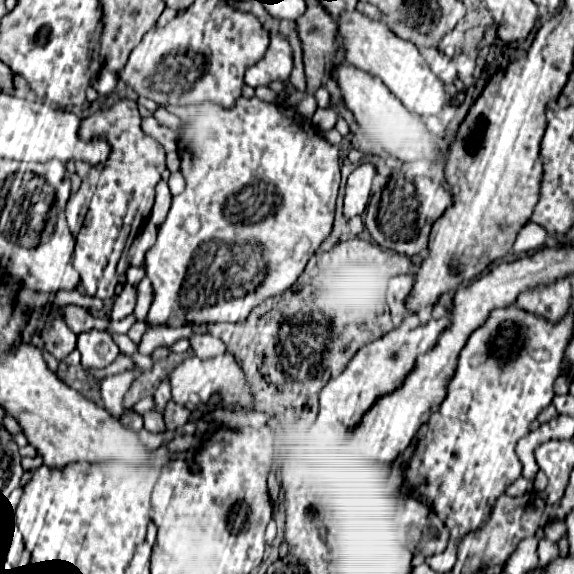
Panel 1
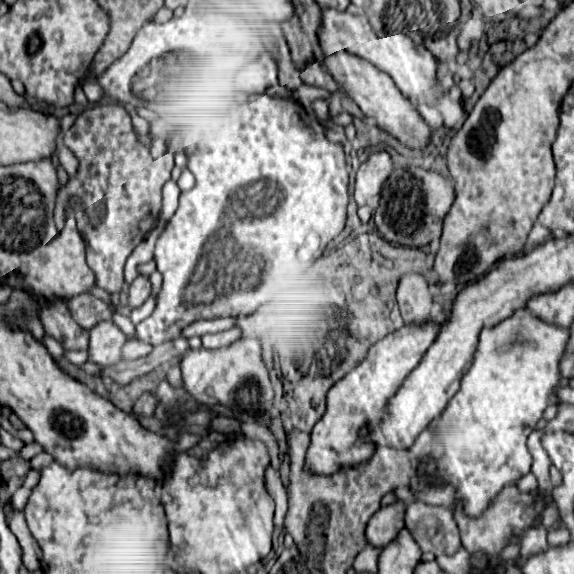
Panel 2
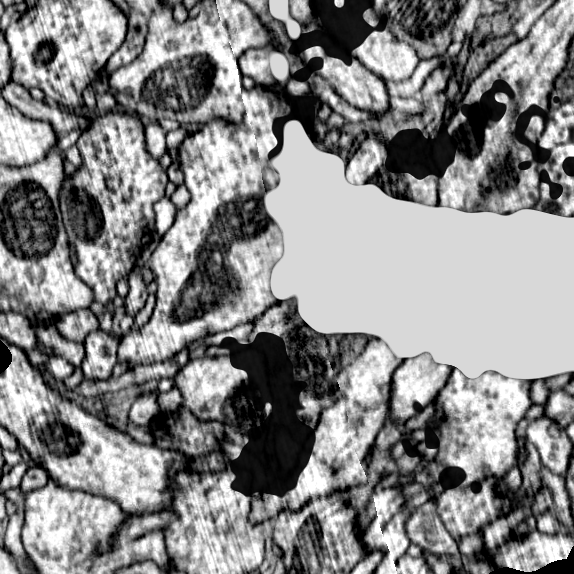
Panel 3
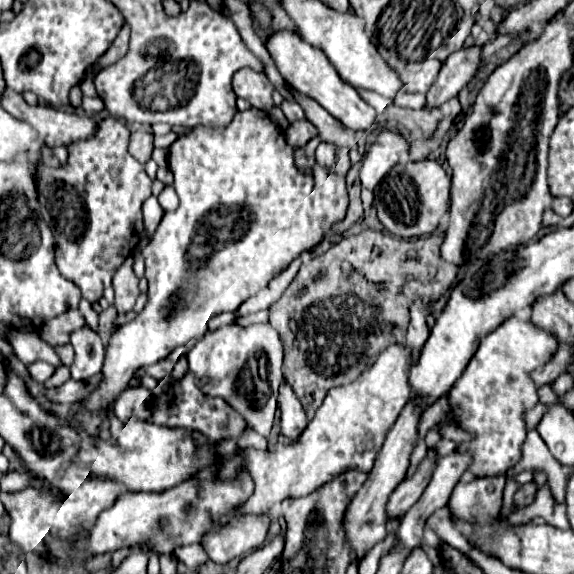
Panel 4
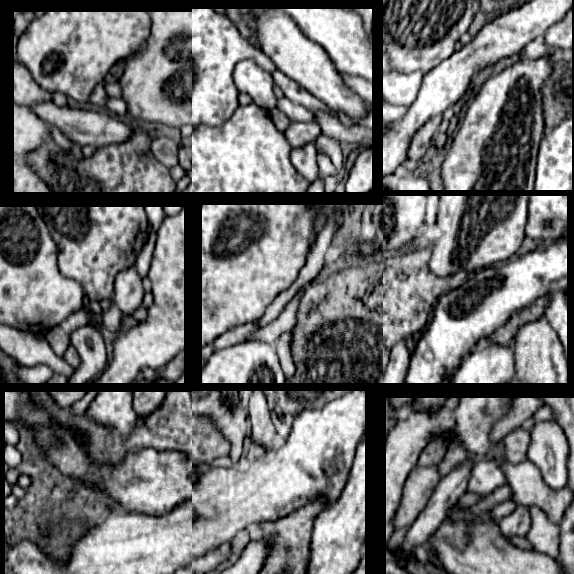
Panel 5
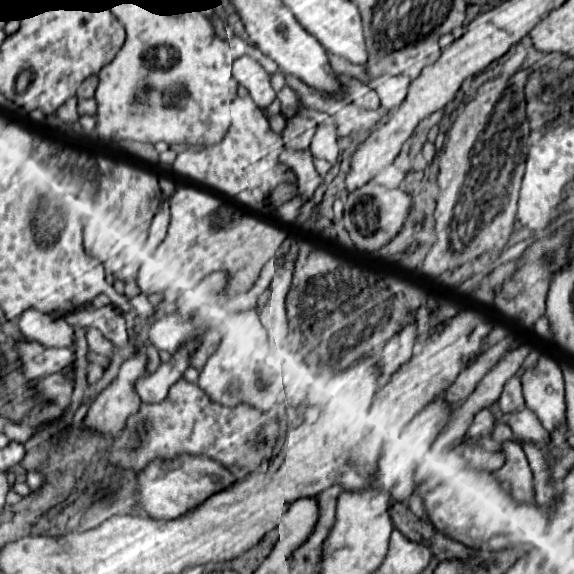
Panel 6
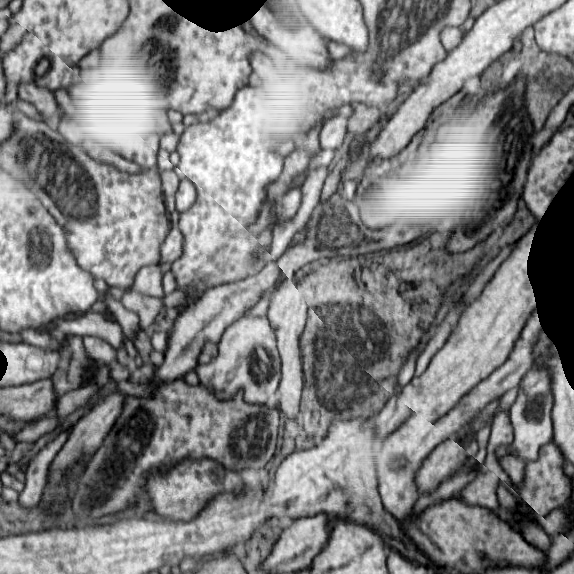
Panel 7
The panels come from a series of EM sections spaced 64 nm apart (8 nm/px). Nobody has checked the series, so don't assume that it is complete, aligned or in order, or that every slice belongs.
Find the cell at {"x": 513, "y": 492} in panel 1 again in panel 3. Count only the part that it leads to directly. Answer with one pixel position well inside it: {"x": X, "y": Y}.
{"x": 513, "y": 479}

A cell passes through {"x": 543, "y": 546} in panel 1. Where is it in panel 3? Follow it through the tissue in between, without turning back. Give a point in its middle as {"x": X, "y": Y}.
{"x": 547, "y": 523}

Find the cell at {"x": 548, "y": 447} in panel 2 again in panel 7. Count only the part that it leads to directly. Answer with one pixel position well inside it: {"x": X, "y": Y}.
{"x": 532, "y": 416}

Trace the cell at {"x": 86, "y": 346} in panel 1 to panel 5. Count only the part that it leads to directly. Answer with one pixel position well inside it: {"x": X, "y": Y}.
{"x": 92, "y": 348}

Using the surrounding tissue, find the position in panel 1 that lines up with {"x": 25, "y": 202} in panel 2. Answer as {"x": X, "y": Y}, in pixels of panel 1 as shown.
{"x": 34, "y": 197}

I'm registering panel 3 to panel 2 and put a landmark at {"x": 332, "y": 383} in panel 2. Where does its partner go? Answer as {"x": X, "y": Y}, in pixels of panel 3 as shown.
{"x": 326, "y": 398}

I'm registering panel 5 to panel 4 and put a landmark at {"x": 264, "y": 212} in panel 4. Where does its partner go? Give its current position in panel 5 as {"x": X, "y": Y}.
{"x": 285, "y": 213}

